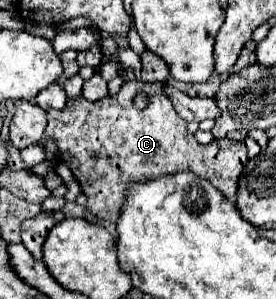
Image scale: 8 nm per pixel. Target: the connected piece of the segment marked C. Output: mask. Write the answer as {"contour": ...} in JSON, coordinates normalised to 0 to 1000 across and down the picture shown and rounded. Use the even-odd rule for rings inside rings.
{"contour":[[[475,271],[438,291],[424,318],[388,318],[359,338],[315,338],[308,324],[272,324],[243,331],[243,358],[228,371],[170,371],[170,431],[156,465],[141,472],[149,492],[163,492],[170,465],[199,472],[207,492],[207,538],[250,552],[264,592],[293,619],[293,639],[315,659],[308,699],[359,726],[417,746],[431,732],[431,706],[446,692],[453,639],[467,612],[482,605],[533,605],[562,599],[576,585],[605,579],[649,579],[649,572],[699,572],[728,599],[750,599],[764,619],[779,619],[837,679],[851,679],[851,612],[866,599],[866,572],[880,572],[895,545],[895,492],[880,472],[837,472],[822,458],[808,465],[772,465],[757,485],[714,478],[699,452],[678,438],[678,405],[649,398],[634,365],[620,358],[620,338],[605,318],[591,318],[591,284],[583,278],[518,278],[518,271]],[[525,311],[540,324],[540,344],[525,365],[496,365],[482,351],[489,318]]]}

